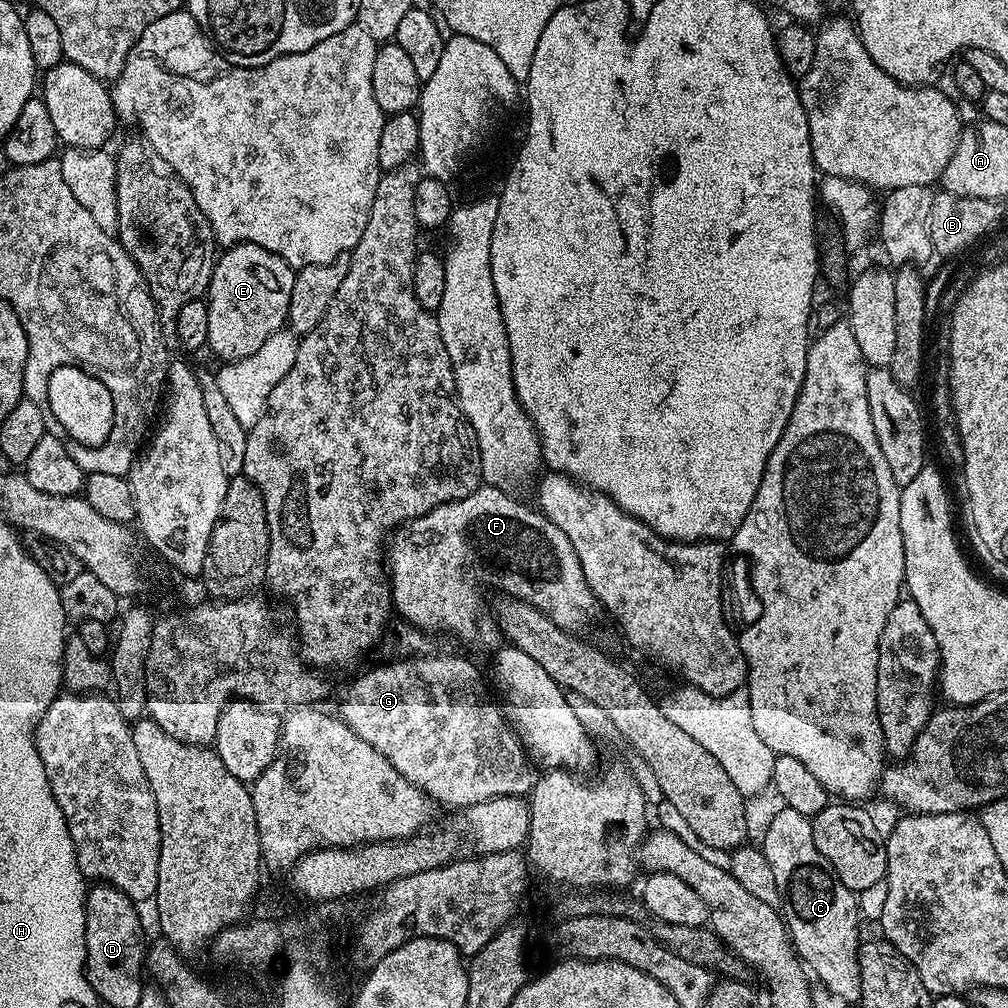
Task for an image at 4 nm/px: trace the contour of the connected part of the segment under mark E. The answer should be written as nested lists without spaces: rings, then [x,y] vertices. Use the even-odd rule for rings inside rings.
[[[233,244],[225,247],[217,255],[206,293],[210,318],[207,351],[212,351],[220,362],[241,360],[254,354],[270,334],[285,327],[295,277],[296,272],[281,256],[262,246]]]

